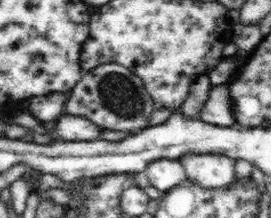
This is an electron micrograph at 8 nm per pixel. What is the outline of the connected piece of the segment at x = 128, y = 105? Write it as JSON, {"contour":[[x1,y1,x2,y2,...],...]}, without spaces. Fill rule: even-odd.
{"contour":[[117,61,101,62,84,70,76,82,68,92,65,112,86,117,100,129,117,132,134,134,151,125,156,102,146,89,145,80,129,66]]}

